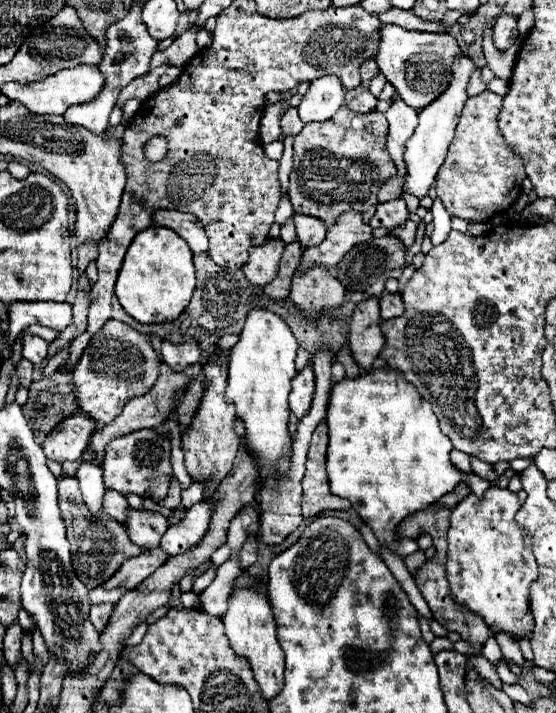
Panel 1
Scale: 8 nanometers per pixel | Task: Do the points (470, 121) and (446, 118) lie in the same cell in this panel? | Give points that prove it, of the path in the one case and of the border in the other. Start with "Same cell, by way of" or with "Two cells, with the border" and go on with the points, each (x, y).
Two cells, with the border (436, 183), (437, 174), (447, 157), (457, 124), (461, 119), (463, 108), (469, 98)

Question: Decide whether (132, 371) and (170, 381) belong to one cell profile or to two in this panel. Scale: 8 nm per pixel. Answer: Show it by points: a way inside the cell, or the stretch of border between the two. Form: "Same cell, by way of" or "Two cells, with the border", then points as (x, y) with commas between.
Two cells, with the border (96, 431), (100, 431), (108, 427), (109, 424), (112, 424), (129, 400), (144, 396), (151, 391), (159, 377), (162, 363)

